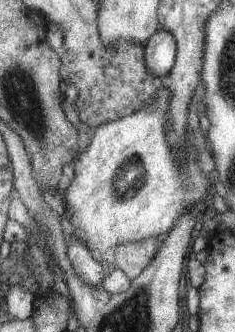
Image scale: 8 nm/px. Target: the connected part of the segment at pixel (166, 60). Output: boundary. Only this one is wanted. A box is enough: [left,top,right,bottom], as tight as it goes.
[146,29,177,76]

